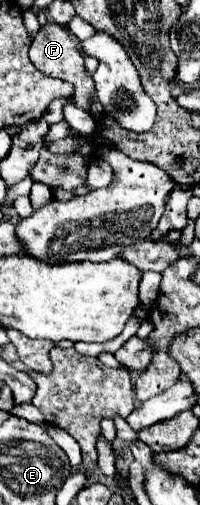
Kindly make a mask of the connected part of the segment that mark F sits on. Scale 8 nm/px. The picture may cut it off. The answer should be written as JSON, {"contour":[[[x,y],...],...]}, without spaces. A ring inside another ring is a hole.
{"contour":[[[46,24],[46,26],[42,26],[40,32],[34,36],[34,40],[30,44],[30,60],[44,74],[54,74],[56,78],[62,78],[62,80],[70,82],[76,88],[74,104],[84,108],[84,110],[90,108],[90,100],[88,98],[92,94],[96,94],[94,80],[86,74],[86,70],[84,70],[84,56],[76,48],[76,42],[74,42],[72,34],[64,26],[60,26],[60,24]]]}

